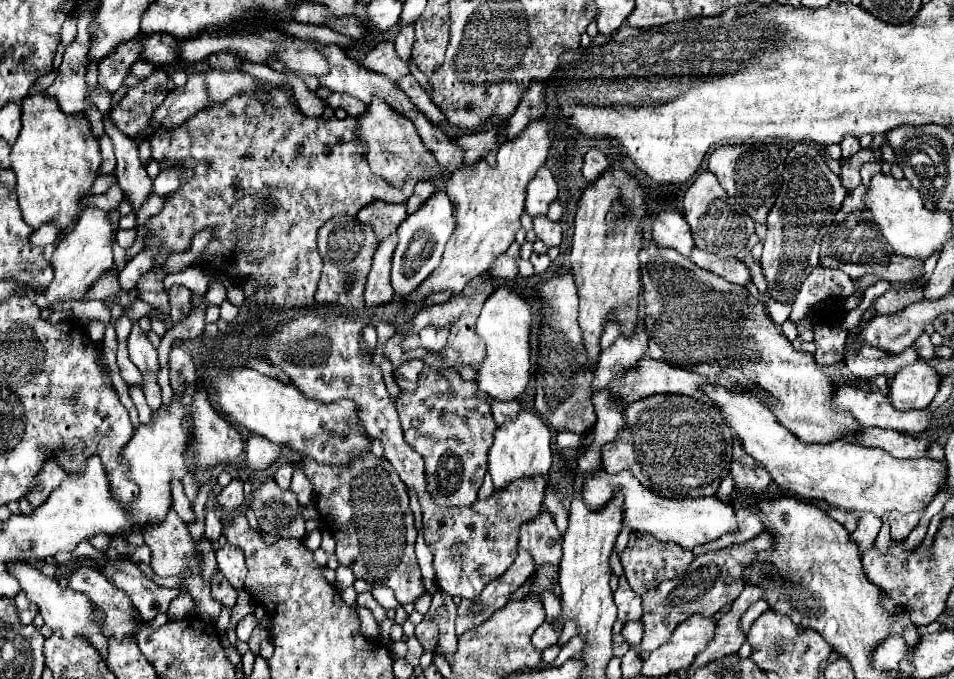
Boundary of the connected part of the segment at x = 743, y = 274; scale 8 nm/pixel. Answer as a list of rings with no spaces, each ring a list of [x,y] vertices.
[[[694,248],[690,260],[692,260],[696,266],[706,268],[706,270],[710,270],[710,272],[714,272],[714,274],[726,278],[726,280],[732,282],[732,284],[742,284],[742,286],[746,286],[746,284],[752,282],[750,268],[748,268],[744,262],[740,262],[738,258],[726,258],[726,260],[724,260],[724,258],[718,258],[718,256],[710,254],[710,252],[702,252],[700,248]]]

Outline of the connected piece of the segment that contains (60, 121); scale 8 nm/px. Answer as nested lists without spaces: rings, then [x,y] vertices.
[[[46,90],[22,100],[22,130],[10,158],[12,170],[16,170],[16,194],[26,224],[40,228],[52,220],[62,230],[76,218],[78,202],[88,194],[102,162],[98,138],[92,134],[88,118],[84,114],[64,116],[54,98],[46,96]]]

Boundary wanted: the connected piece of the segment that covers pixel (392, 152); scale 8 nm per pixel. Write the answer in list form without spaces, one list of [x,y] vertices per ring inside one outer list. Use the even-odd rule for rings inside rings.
[[[374,98],[370,104],[366,104],[366,112],[356,116],[356,120],[358,120],[358,140],[366,148],[364,156],[374,174],[386,178],[396,188],[402,188],[402,184],[404,184],[406,176],[410,174],[410,170],[414,168],[414,164],[420,162],[426,166],[428,180],[432,180],[436,176],[438,164],[434,160],[434,154],[424,148],[414,124],[410,124],[410,120],[406,120],[404,116],[398,116],[398,112],[394,112],[394,108],[388,108],[388,104],[384,100]]]

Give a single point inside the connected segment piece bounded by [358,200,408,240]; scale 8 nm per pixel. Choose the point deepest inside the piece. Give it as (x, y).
(383, 217)

